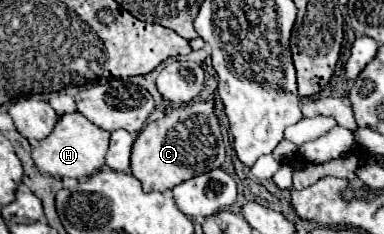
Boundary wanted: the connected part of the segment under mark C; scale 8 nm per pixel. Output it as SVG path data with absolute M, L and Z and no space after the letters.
M204 100L204 102L192 102L188 106L176 108L168 112L162 120L150 122L144 126L144 130L136 136L134 146L132 146L132 156L130 156L130 168L132 176L142 182L142 188L146 192L166 192L198 174L206 174L214 168L220 168L224 164L224 142L220 134L220 122L214 110L214 102Z

